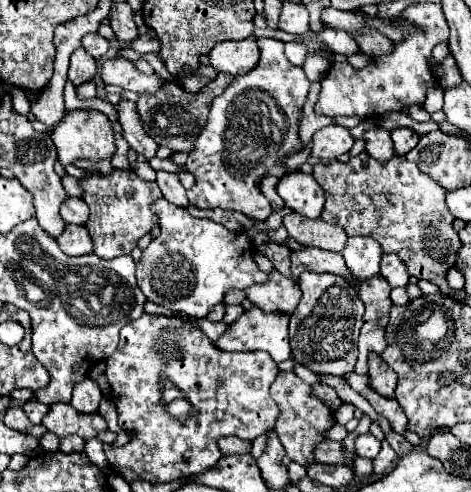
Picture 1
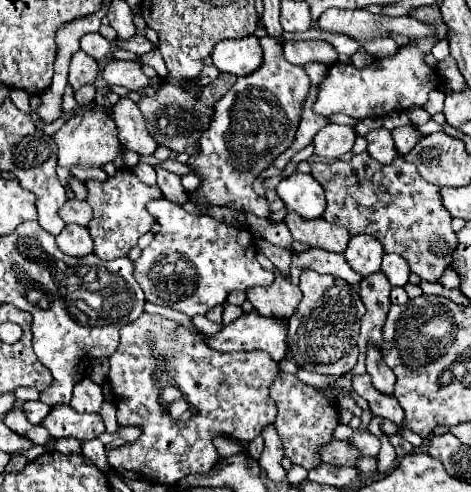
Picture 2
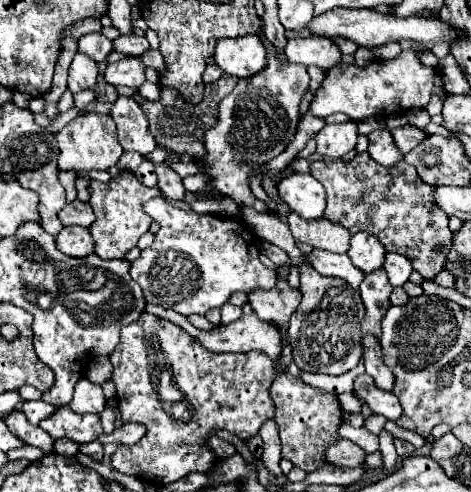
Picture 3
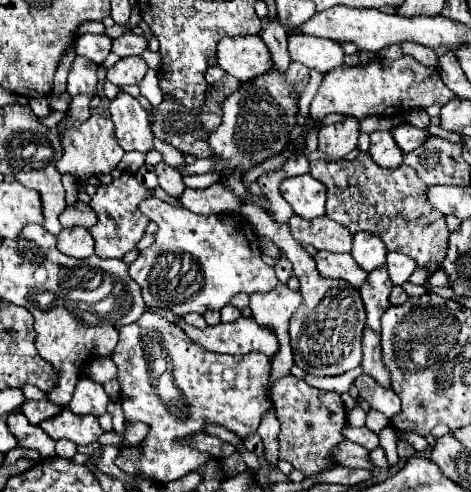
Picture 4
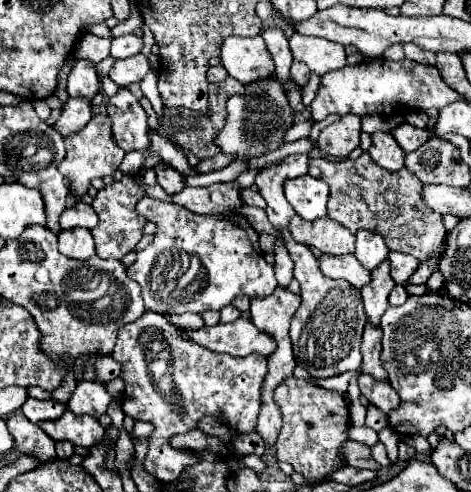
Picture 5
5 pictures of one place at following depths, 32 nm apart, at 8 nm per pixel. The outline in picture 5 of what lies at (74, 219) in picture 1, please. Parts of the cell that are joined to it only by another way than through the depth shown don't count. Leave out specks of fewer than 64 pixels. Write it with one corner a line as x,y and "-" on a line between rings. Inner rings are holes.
76,202
72,208
64,210
62,216
60,216
60,226
66,230
66,228
88,228
92,230
94,226
98,224
98,216
96,212
92,210
90,204
84,204
84,202

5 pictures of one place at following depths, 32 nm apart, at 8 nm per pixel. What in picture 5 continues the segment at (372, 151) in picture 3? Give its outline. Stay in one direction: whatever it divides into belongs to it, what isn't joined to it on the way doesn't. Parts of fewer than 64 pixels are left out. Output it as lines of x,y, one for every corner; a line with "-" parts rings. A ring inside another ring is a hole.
388,132
372,134
372,146
370,146
368,154
380,168
386,168
392,172
404,168
406,152
396,144
396,140

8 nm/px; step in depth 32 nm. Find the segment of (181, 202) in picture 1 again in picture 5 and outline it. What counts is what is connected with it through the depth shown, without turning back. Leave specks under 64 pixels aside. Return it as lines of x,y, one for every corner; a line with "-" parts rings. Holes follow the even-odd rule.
158,162
156,168
154,168
154,172
156,172
156,178
158,178
158,184
160,184
168,194
180,192
180,190
184,188
184,178
182,178
182,174
180,174
176,168
172,168
170,164

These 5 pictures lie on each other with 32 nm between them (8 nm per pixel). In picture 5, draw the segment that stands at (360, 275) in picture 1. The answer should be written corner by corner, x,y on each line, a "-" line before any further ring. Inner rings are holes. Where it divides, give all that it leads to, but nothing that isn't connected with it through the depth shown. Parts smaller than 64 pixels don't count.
360,230
356,232
356,258
368,268
374,270
386,256
388,256
388,246
384,244
384,238
378,232
368,232

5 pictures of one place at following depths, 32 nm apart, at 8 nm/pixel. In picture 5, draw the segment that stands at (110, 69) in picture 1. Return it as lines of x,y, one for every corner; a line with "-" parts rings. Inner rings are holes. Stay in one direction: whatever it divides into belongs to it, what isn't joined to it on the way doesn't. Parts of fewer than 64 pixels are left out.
136,54
126,60
116,60
108,76
118,86
128,86
132,82
140,82
148,72
150,72
150,60
144,54

